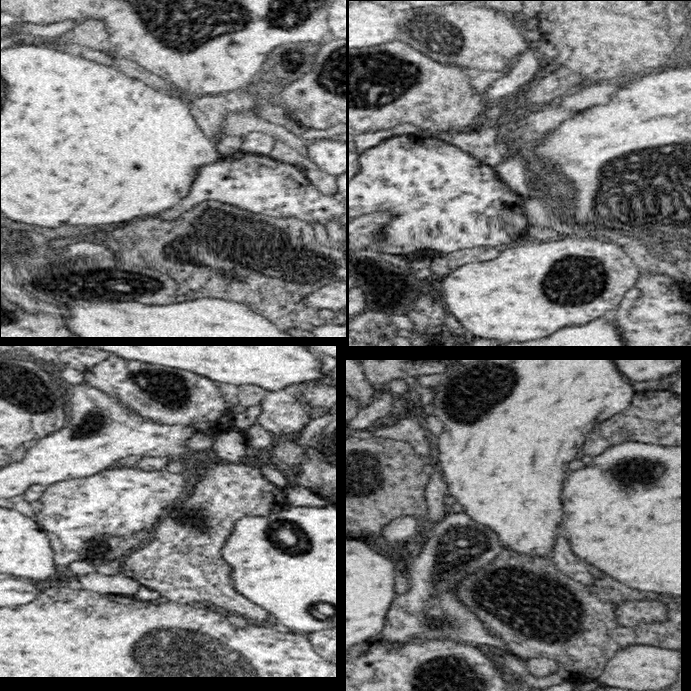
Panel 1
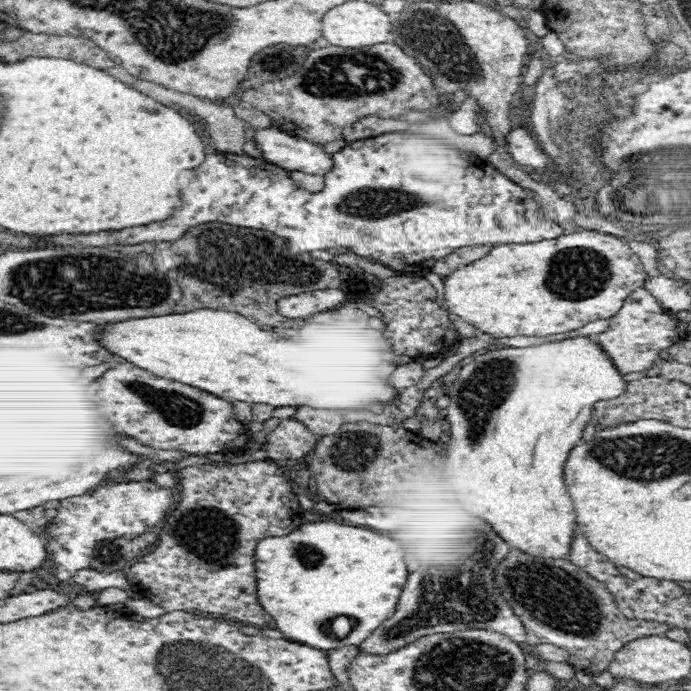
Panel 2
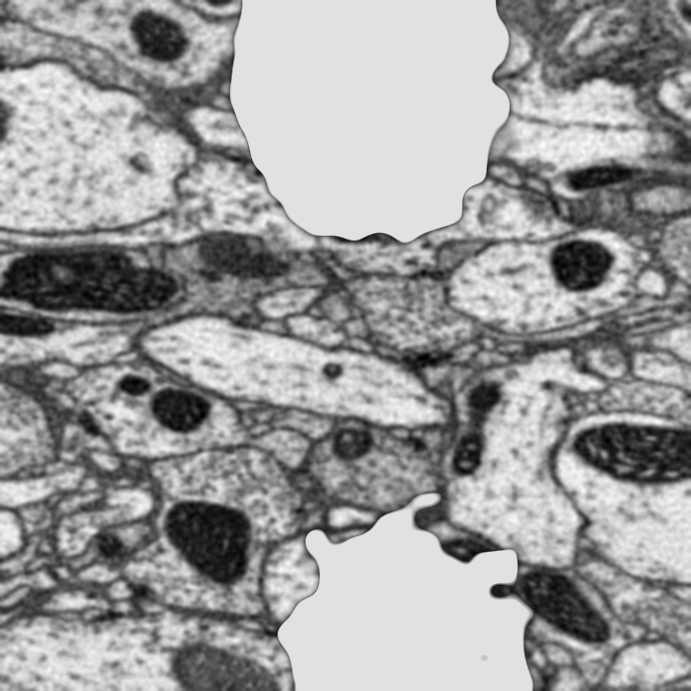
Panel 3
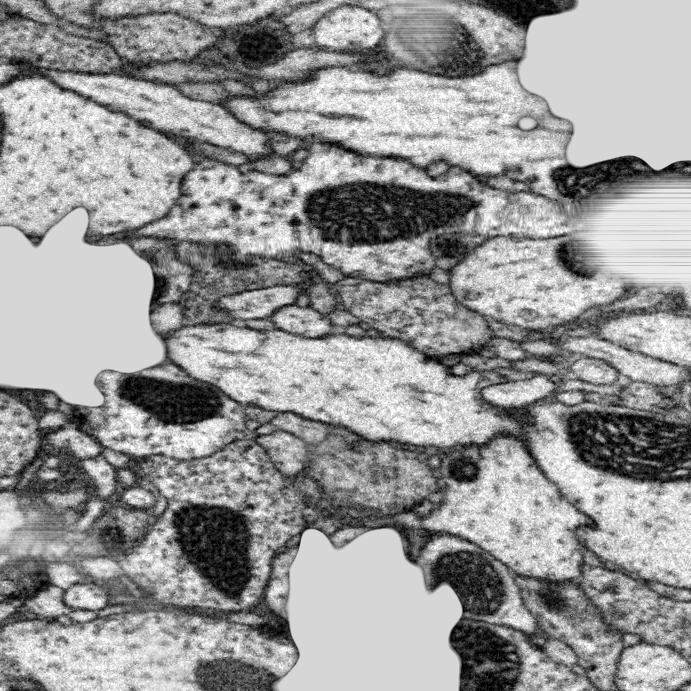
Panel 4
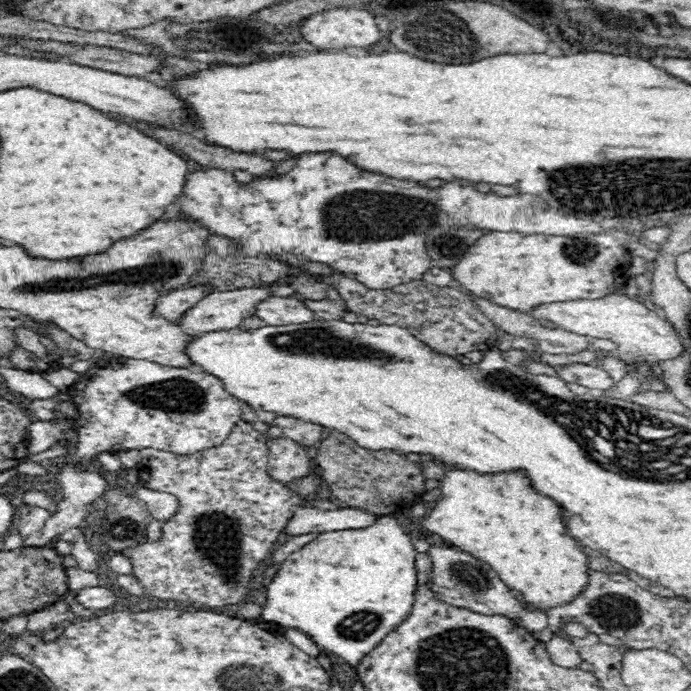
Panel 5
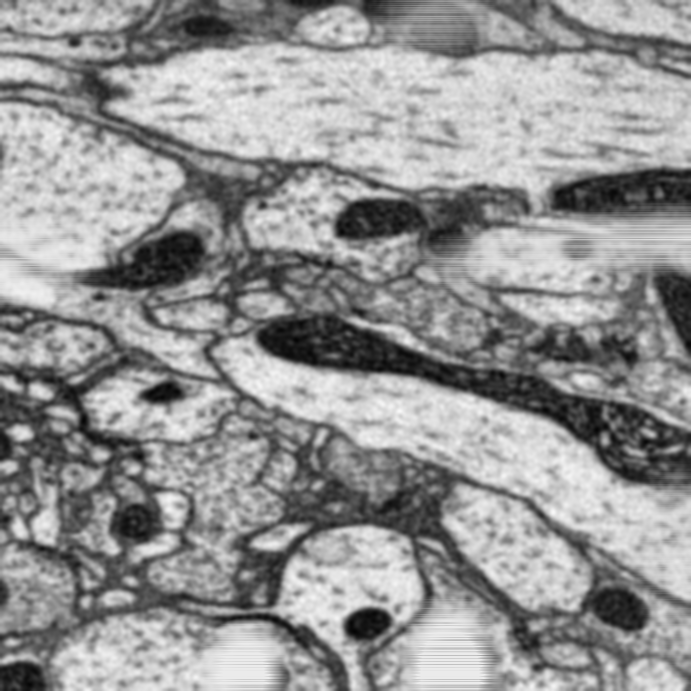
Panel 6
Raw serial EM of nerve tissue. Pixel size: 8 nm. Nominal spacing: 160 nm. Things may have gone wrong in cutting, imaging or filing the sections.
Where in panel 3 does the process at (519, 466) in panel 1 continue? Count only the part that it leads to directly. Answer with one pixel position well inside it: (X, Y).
(499, 477)

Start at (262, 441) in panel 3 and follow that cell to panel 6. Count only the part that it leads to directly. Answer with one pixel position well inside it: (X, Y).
(284, 466)

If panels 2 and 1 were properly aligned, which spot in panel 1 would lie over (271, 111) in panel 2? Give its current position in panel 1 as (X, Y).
(271, 102)

